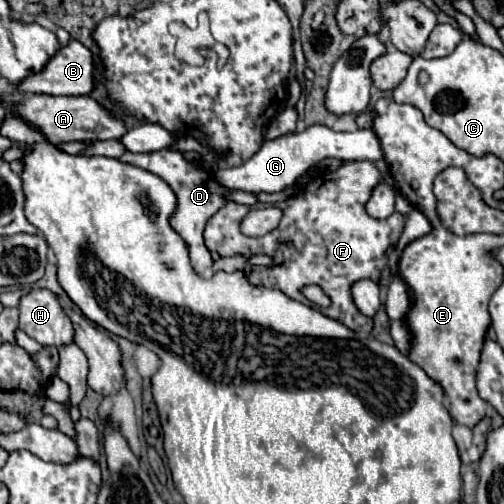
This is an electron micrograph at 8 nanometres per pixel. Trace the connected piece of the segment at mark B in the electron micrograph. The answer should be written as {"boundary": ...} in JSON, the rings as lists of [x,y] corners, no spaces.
{"boundary":[[[70,41],[66,47],[62,47],[44,67],[44,71],[36,75],[28,75],[18,87],[20,91],[30,91],[30,93],[44,93],[44,95],[90,95],[94,91],[94,59],[92,51],[84,47],[80,41]]]}

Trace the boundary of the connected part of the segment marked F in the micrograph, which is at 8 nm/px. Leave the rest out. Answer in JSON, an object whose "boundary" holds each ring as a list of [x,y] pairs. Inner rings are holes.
{"boundary":[[[354,161],[342,163],[338,171],[324,173],[316,179],[306,191],[292,195],[290,199],[282,201],[282,221],[280,225],[262,235],[262,237],[244,237],[240,231],[240,221],[252,209],[248,205],[226,203],[216,215],[210,217],[204,239],[210,251],[220,253],[222,257],[230,255],[258,255],[266,253],[274,261],[270,267],[252,267],[248,279],[252,285],[264,285],[272,289],[280,289],[290,299],[296,299],[304,305],[312,305],[304,295],[302,287],[318,285],[330,297],[330,309],[324,309],[326,317],[332,317],[352,329],[354,333],[368,335],[372,329],[372,319],[360,315],[356,305],[352,303],[350,287],[356,279],[380,279],[380,271],[386,267],[386,249],[396,245],[405,223],[405,217],[400,213],[393,213],[386,221],[372,219],[364,203],[370,199],[372,189],[378,183],[388,183],[393,187],[396,195],[399,191],[394,186],[394,179],[390,173],[382,173],[372,161]]]}

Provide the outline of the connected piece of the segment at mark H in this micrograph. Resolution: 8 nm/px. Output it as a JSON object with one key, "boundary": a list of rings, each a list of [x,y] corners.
{"boundary":[[[32,289],[22,295],[20,305],[20,329],[42,345],[62,347],[74,341],[74,327],[64,313],[58,297],[48,289]]]}

